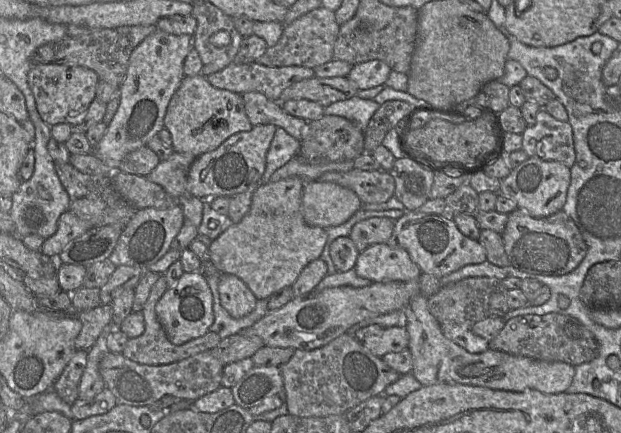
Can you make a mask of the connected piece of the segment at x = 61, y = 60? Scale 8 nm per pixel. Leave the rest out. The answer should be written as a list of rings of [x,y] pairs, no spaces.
[[[156,25],[122,26],[98,29],[78,36],[66,35],[61,40],[40,46],[32,57],[32,64],[65,64],[86,67],[93,70],[99,80],[109,83],[118,91],[125,79],[132,51],[156,30]]]

